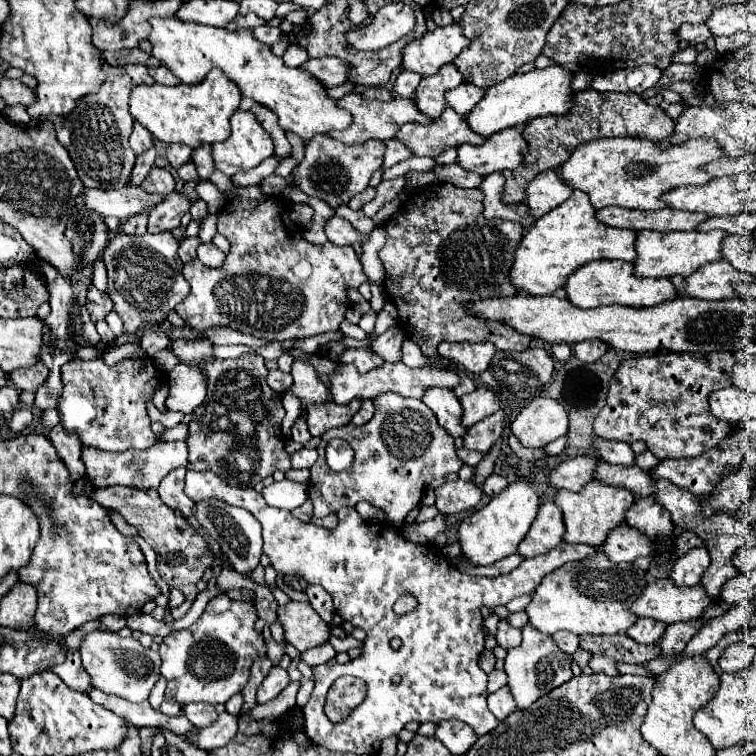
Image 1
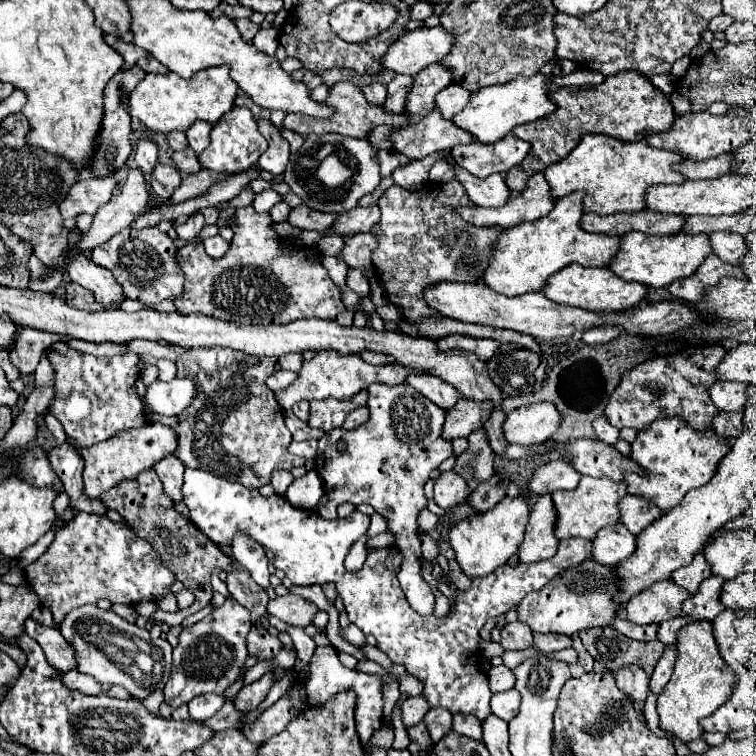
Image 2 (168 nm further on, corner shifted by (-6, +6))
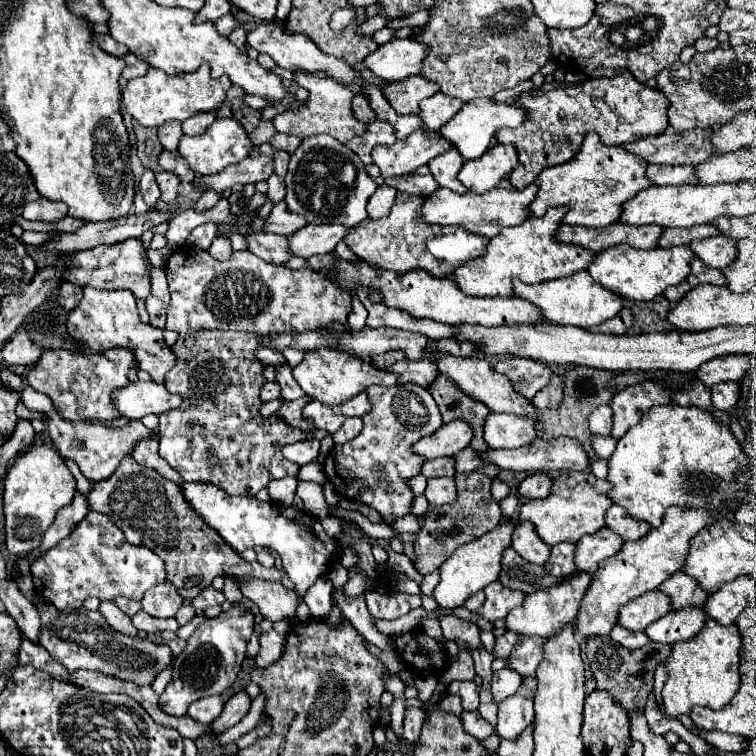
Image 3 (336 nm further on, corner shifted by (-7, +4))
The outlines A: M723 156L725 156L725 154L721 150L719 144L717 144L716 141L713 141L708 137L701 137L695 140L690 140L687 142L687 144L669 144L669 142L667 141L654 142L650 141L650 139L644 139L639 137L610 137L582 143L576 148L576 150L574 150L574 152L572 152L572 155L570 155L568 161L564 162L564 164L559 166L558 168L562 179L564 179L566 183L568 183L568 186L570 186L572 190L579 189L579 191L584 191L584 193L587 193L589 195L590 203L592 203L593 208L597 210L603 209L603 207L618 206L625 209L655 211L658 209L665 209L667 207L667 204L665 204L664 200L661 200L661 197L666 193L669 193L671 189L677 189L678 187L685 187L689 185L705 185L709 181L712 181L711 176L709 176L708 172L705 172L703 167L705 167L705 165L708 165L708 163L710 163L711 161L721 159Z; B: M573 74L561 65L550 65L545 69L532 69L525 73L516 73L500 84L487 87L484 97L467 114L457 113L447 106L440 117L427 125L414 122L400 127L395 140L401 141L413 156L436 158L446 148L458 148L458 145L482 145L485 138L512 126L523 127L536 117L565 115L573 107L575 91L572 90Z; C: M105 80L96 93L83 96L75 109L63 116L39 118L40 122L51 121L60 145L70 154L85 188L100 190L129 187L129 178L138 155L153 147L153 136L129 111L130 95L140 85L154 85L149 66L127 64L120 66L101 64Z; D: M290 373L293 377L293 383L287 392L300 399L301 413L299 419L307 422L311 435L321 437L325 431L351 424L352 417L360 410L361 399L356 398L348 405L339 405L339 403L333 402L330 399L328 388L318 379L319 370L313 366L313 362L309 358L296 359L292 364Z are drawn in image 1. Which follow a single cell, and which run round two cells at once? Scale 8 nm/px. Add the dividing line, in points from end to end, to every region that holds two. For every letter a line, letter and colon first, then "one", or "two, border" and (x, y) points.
A: one
B: two, border (467, 114), (465, 118), (467, 125), (484, 138)
C: two, border (135, 121), (132, 125), (128, 142), (136, 156)
D: two, border (329, 399), (320, 404), (310, 404), (306, 408), (305, 419)

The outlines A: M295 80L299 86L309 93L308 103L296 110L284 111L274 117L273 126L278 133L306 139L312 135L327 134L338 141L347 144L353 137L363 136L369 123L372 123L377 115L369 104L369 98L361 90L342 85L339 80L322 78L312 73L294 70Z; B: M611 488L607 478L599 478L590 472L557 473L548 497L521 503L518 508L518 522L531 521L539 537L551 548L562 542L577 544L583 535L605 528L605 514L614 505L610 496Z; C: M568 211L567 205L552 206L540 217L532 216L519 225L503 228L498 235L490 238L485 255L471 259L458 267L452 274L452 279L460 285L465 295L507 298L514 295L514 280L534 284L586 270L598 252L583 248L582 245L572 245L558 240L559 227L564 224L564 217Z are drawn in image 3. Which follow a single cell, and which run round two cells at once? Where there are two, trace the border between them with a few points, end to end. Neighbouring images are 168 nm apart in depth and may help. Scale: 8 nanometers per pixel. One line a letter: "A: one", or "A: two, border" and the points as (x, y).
A: two, border (356, 91), (351, 102), (353, 114), (360, 120), (368, 123)
B: one
C: one

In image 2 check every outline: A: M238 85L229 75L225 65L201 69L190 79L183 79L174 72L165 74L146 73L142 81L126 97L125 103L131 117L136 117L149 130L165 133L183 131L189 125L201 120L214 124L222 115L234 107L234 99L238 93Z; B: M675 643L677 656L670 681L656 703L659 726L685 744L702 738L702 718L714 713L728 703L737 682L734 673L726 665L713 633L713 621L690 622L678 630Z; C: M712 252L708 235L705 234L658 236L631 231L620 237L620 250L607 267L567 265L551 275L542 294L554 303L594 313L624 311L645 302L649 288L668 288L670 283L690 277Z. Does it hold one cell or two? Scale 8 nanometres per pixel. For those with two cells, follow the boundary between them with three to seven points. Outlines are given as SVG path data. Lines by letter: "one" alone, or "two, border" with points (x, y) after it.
A: one
B: one
C: two, border (606, 268), (624, 280), (637, 281), (648, 288)

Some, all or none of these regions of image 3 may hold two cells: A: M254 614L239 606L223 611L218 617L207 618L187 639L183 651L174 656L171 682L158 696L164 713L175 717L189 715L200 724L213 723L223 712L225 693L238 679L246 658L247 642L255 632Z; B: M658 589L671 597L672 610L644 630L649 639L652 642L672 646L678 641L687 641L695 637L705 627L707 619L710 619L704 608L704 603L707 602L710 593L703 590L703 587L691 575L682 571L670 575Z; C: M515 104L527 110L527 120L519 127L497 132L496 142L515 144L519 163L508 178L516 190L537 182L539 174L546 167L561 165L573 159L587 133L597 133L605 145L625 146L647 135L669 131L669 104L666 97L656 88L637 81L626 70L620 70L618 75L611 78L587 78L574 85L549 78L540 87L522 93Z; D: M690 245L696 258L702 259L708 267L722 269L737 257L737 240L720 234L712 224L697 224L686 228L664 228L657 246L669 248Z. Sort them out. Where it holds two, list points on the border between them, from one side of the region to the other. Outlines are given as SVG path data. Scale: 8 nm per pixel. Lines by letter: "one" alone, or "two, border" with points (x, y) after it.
A: two, border (222, 696), (202, 696), (187, 708), (187, 713)
B: two, border (703, 606), (692, 605), (672, 610)
C: one
D: two, border (720, 234), (696, 239), (690, 244)

